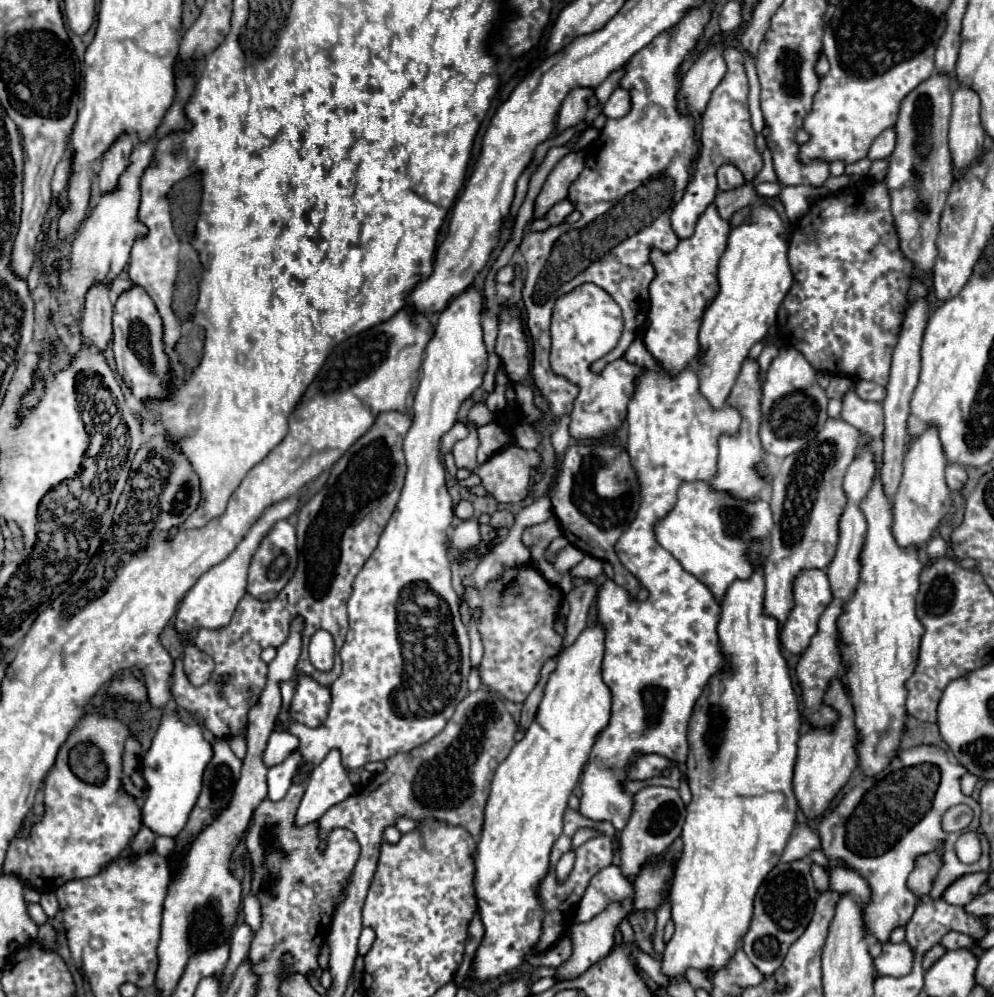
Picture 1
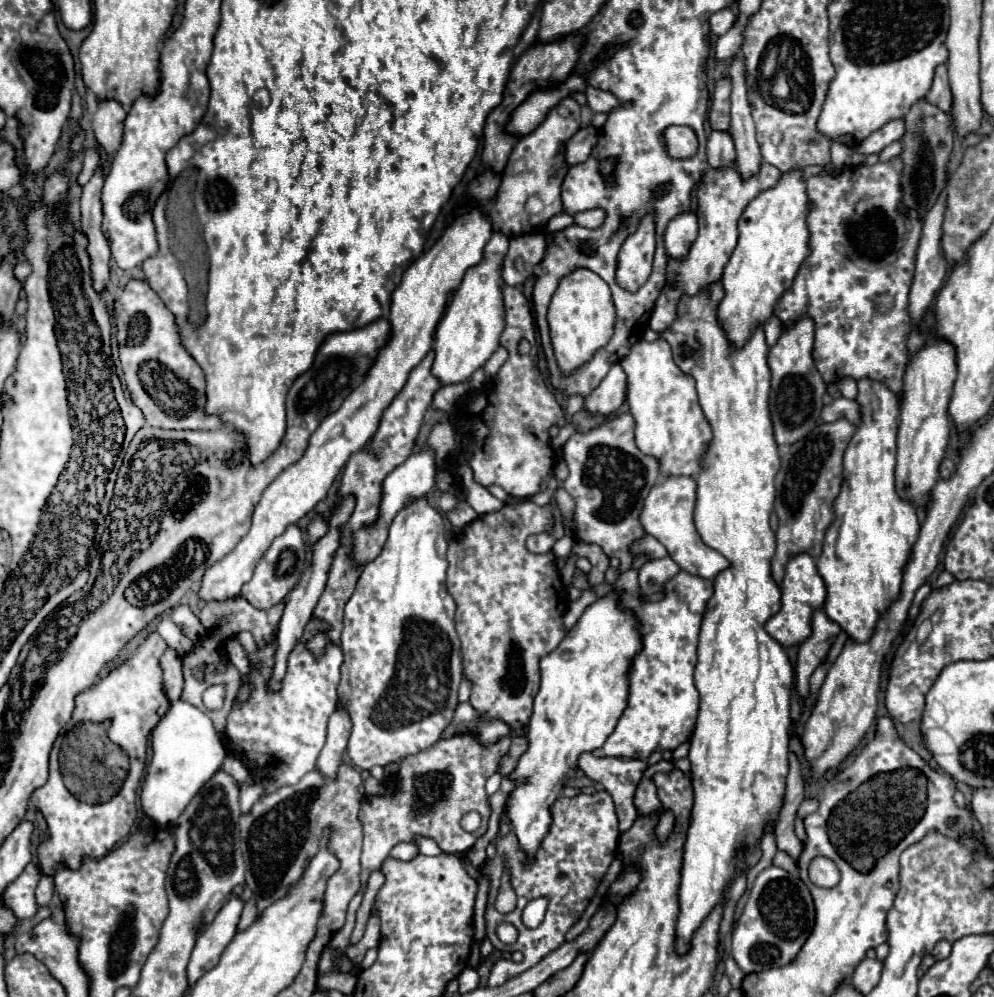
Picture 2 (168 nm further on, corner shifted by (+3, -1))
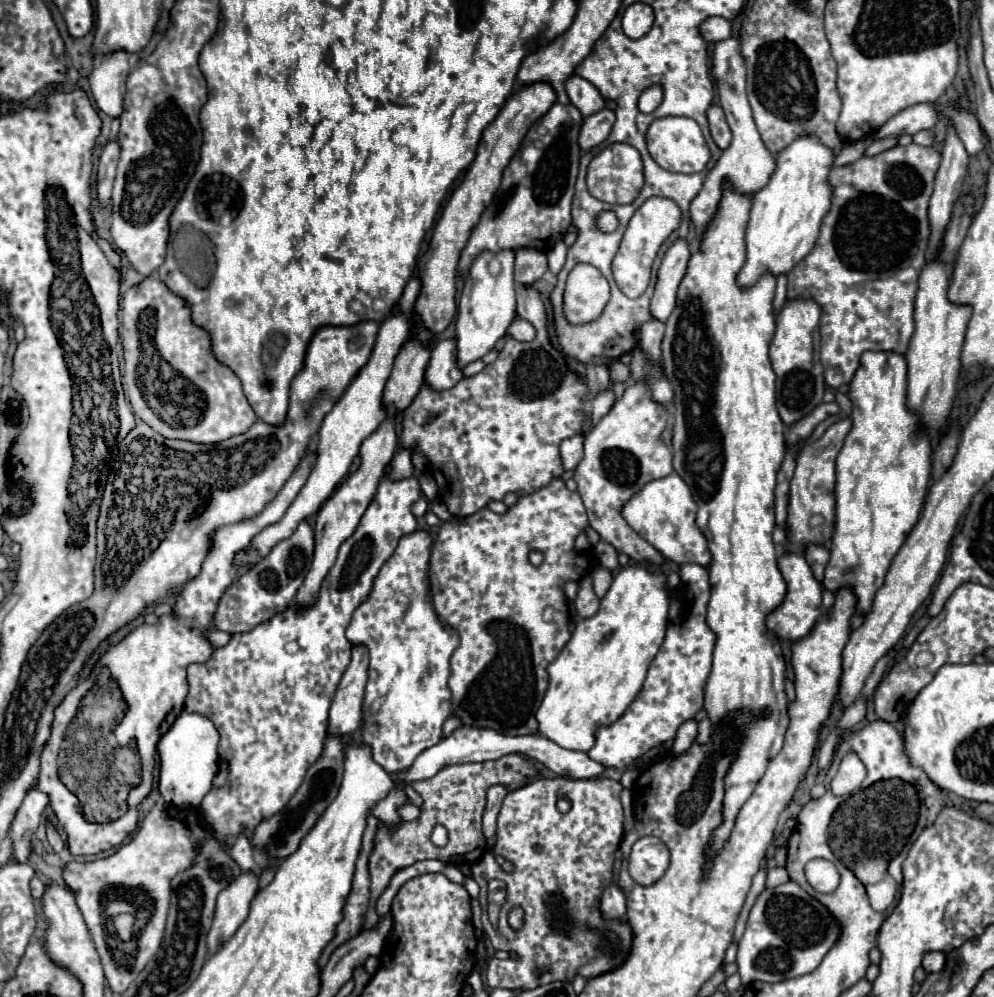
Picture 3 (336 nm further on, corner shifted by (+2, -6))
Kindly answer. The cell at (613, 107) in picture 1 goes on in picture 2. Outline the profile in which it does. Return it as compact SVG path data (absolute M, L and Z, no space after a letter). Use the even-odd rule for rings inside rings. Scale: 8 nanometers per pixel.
M588 86L586 96L588 96L588 106L592 112L610 114L612 110L616 110L620 106L620 100L616 96L612 96L612 92L606 92L606 90L596 90L596 88Z

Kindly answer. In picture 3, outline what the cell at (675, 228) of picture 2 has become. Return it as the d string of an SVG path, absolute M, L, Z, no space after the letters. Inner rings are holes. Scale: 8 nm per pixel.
M679 239L673 243L673 247L665 253L663 263L657 273L657 283L655 283L655 293L651 297L651 313L653 319L657 321L667 321L669 315L675 309L675 295L677 287L687 271L687 261L689 261L689 245L687 241Z

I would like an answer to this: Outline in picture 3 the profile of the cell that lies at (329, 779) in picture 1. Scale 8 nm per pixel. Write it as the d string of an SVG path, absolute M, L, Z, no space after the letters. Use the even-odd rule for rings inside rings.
M365 645L351 647L351 663L345 669L329 711L329 733L351 735L361 723L361 705L365 697L369 669L369 651Z

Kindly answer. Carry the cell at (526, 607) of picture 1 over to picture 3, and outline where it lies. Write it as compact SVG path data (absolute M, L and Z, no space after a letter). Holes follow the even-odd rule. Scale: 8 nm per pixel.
M553 479L535 493L521 497L505 515L497 515L485 507L467 519L449 519L441 523L429 559L429 581L437 617L445 625L455 627L459 633L459 647L451 655L449 689L451 715L457 717L461 725L493 729L511 737L537 735L535 713L549 685L547 665L557 657L571 637L567 599L561 583L581 581L591 571L591 561L597 563L593 551L581 553L575 549L575 539L585 527L587 513L581 495L569 491L563 479ZM531 551L543 553L545 559L539 567L531 565ZM547 605L555 609L553 616L547 617L545 614ZM487 625L509 625L509 651L497 651L497 643Z

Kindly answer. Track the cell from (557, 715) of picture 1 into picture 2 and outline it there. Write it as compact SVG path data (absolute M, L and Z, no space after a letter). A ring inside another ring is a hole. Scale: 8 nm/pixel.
M608 594L590 604L560 646L540 660L542 684L528 722L528 750L508 774L514 790L504 808L520 850L526 854L526 864L534 862L544 836L550 832L550 808L562 794L566 780L574 778L580 754L600 748L616 728L628 700L626 670L640 648L638 620L632 612L618 608L616 594Z

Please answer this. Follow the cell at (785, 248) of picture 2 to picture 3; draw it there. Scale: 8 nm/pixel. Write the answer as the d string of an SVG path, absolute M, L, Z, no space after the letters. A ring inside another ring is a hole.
M815 135L797 137L791 145L787 145L783 151L777 153L775 171L773 171L769 183L763 189L759 189L753 197L753 205L751 205L751 213L749 213L749 225L747 225L747 233L745 233L747 261L739 273L739 285L741 287L755 285L757 279L767 271L771 271L773 275L789 273L805 255L811 253L811 249L817 241L817 235L819 235L821 221L831 207L829 171L833 169L835 157L837 157L837 153L833 149L829 149L827 145L823 145Z

